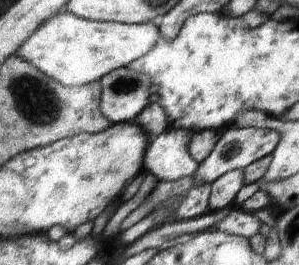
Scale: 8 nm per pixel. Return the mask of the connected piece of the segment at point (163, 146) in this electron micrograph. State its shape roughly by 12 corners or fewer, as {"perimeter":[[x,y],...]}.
{"perimeter":[[168,127],[154,136],[145,169],[159,180],[195,175],[193,131]]}

